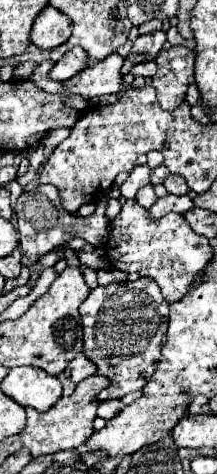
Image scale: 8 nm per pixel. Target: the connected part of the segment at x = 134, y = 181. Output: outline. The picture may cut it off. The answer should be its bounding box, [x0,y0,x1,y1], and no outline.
[120,164,150,200]

